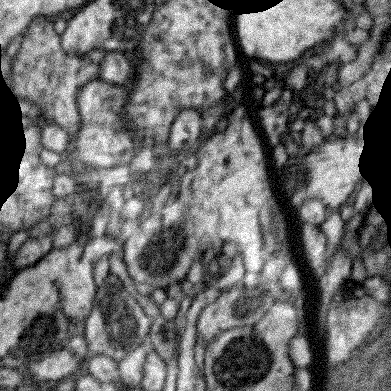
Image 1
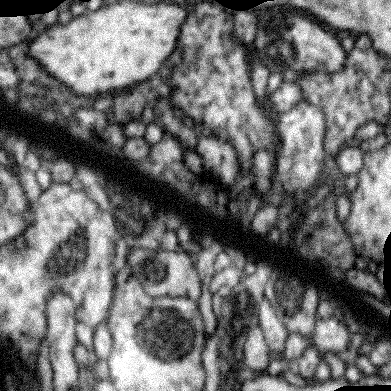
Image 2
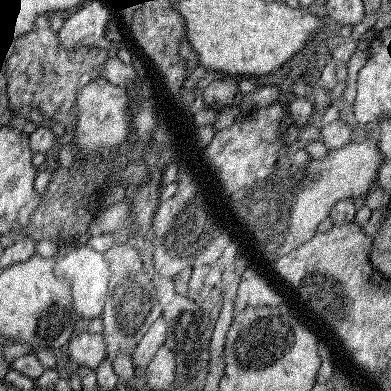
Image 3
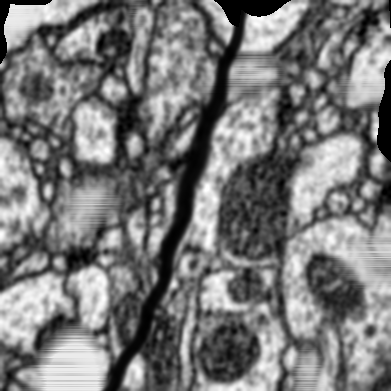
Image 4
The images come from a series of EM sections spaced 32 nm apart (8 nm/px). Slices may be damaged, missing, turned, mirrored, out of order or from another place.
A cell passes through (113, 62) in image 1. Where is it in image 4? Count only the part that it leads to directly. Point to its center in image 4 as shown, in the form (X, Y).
(114, 91)

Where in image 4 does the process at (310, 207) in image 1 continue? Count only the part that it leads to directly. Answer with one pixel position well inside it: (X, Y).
(337, 205)

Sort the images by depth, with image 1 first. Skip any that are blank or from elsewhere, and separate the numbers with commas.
1, 2, 3, 4

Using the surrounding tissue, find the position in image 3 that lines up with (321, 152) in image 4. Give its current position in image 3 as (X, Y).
(331, 165)

